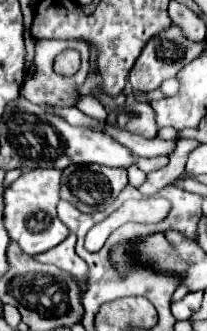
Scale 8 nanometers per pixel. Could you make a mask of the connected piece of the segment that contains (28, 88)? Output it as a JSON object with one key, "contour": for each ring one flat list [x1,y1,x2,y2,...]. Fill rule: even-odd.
{"contour":[[37,40,37,46,35,46,35,74,31,78,27,78,21,86,21,94,27,96,31,102,35,104,49,104,49,106,75,106,77,104,77,98,79,98,79,90,77,86,83,84,85,76,87,76,87,70,89,70,89,44,83,42,83,40],[65,48,75,48,79,50,81,58,83,58,83,66,81,66,81,72,77,72,77,76,73,78,65,78,65,76,59,76,53,72,53,58,65,50]]}

